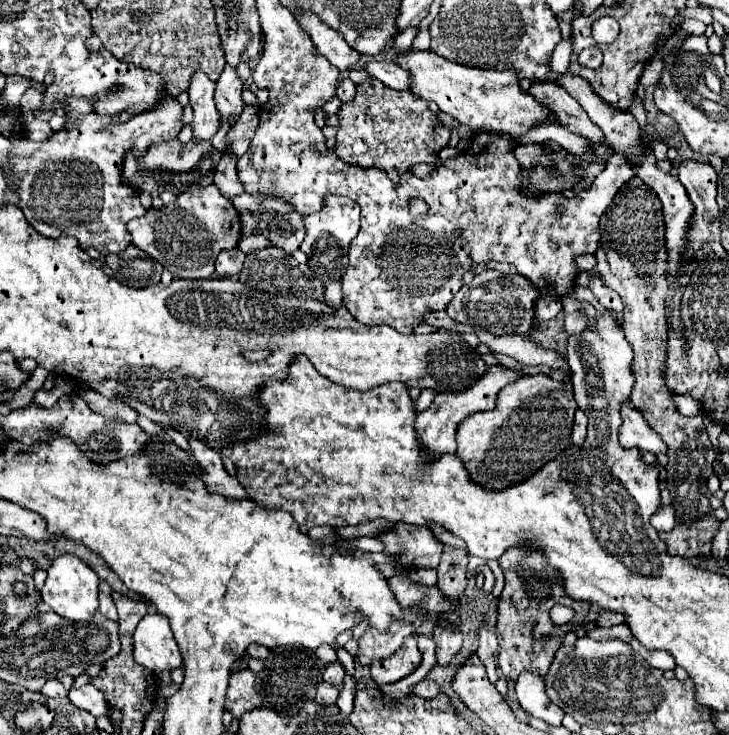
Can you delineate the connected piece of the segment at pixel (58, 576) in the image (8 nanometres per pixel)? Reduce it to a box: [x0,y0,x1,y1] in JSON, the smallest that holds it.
[41,555,101,621]

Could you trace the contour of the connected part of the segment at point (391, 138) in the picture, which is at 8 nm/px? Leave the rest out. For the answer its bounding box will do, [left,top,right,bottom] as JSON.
[335,79,449,181]

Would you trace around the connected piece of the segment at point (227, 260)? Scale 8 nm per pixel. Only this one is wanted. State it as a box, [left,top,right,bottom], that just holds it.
[215,247,245,277]

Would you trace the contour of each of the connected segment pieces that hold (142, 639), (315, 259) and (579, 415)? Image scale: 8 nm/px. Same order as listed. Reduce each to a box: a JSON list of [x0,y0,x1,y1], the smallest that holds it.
[[133,611,183,673],[301,195,359,283],[573,409,587,447]]

